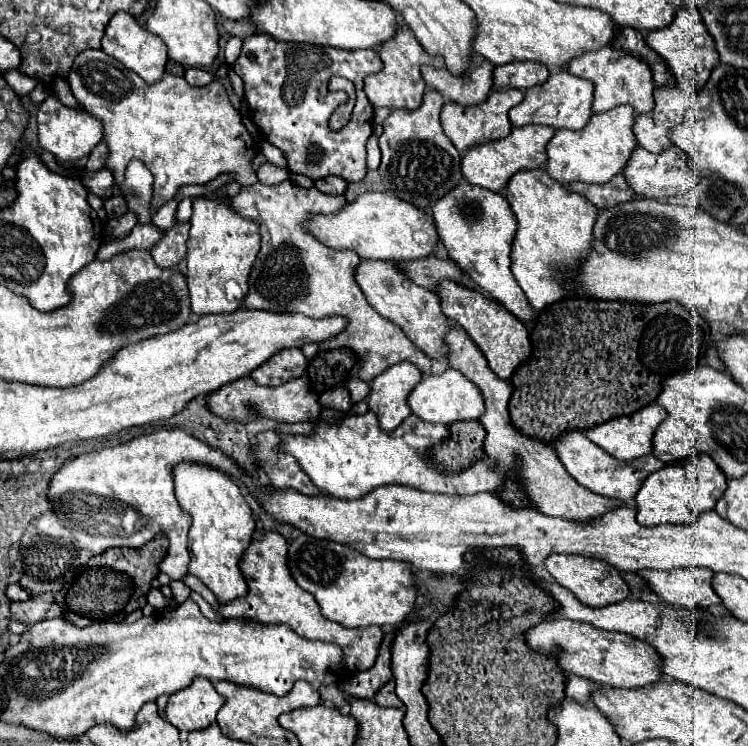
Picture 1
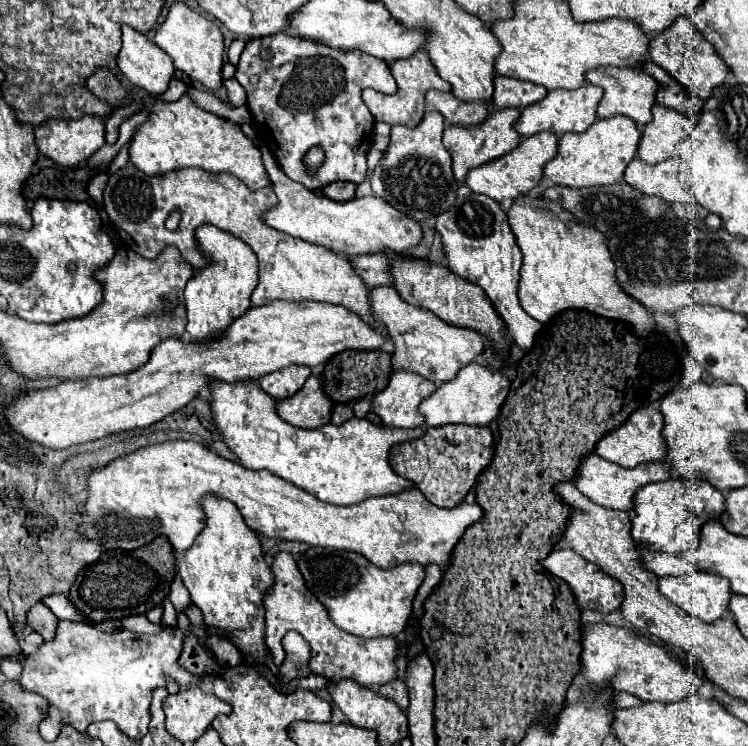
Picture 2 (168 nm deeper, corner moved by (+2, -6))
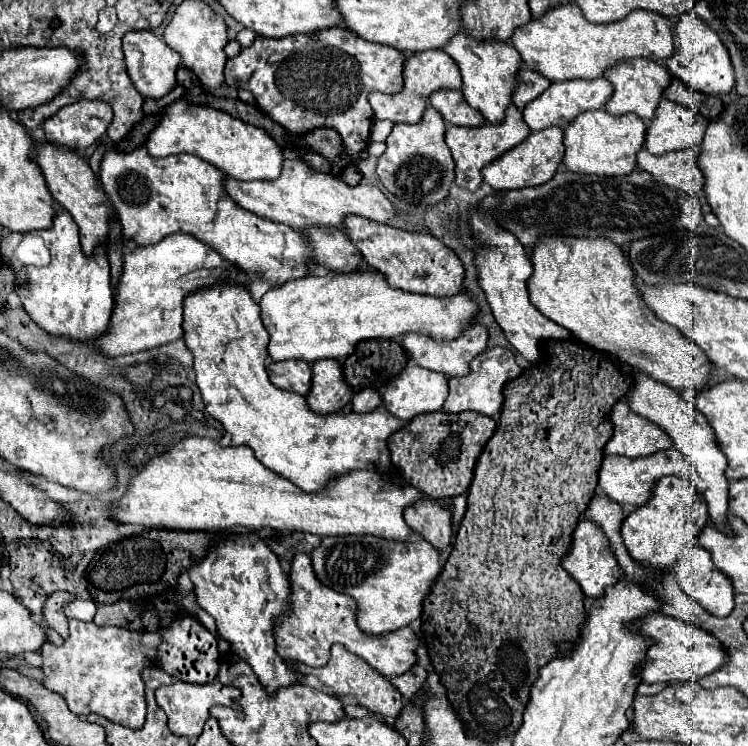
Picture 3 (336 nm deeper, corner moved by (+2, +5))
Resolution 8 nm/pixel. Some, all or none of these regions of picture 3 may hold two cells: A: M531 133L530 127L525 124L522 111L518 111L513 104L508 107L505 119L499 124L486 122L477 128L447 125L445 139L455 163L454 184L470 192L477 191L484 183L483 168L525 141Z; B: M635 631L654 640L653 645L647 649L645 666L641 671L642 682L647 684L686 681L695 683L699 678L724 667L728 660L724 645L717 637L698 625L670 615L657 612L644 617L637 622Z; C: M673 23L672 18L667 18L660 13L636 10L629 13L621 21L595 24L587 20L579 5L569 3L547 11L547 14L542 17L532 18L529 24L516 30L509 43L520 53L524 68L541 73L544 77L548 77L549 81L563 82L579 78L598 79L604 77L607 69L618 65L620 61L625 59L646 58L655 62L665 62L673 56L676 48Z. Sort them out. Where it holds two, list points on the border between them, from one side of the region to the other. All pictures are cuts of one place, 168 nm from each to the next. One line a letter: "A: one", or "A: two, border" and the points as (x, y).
A: one
B: one
C: one

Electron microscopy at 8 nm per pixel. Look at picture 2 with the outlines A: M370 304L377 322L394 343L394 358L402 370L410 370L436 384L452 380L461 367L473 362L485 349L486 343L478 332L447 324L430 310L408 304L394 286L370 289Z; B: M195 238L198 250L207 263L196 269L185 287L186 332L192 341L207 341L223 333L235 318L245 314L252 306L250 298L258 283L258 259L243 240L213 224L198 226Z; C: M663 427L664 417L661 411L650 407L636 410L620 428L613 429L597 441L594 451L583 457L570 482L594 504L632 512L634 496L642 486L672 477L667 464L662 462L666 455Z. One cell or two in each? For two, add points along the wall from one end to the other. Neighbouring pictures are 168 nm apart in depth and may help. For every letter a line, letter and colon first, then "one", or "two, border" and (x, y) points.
A: one
B: one
C: two, border (594, 450), (607, 460), (625, 468), (632, 468), (639, 463), (648, 461), (661, 461)

